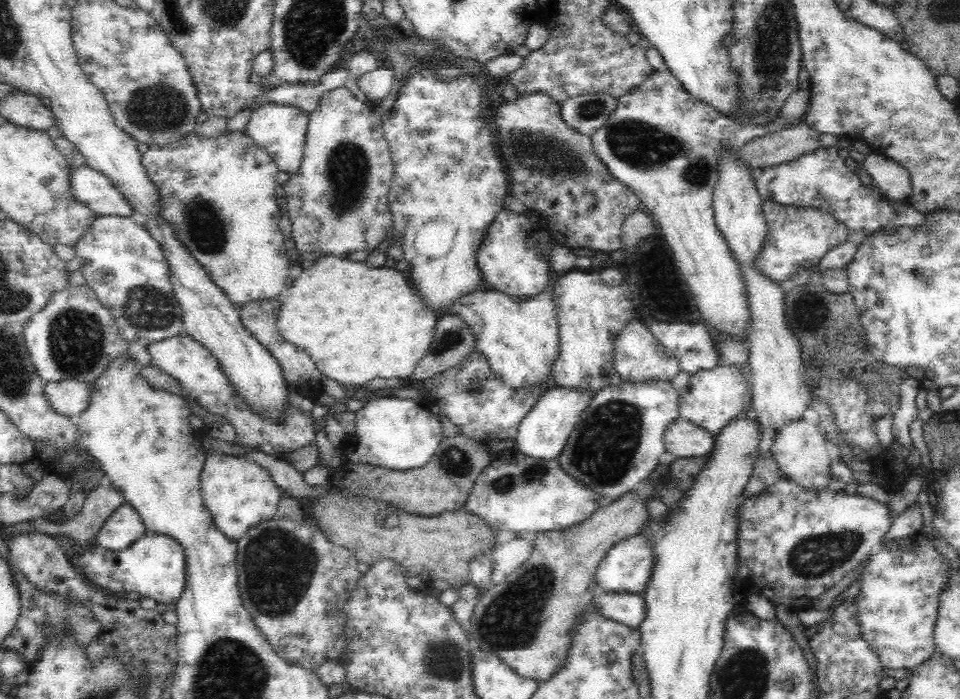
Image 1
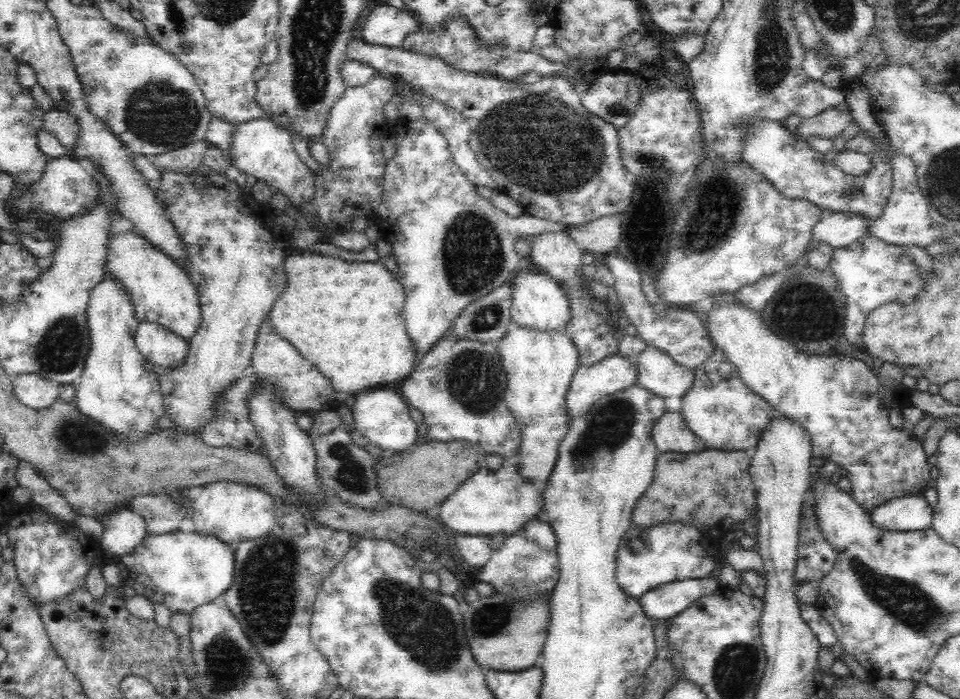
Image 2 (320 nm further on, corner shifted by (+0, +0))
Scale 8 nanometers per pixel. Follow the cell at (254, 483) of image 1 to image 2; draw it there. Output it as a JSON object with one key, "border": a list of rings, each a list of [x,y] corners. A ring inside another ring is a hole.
{"border":[[[217,481],[202,487],[190,510],[196,532],[212,534],[228,545],[238,545],[267,536],[274,526],[278,506],[276,498],[254,485]]]}

